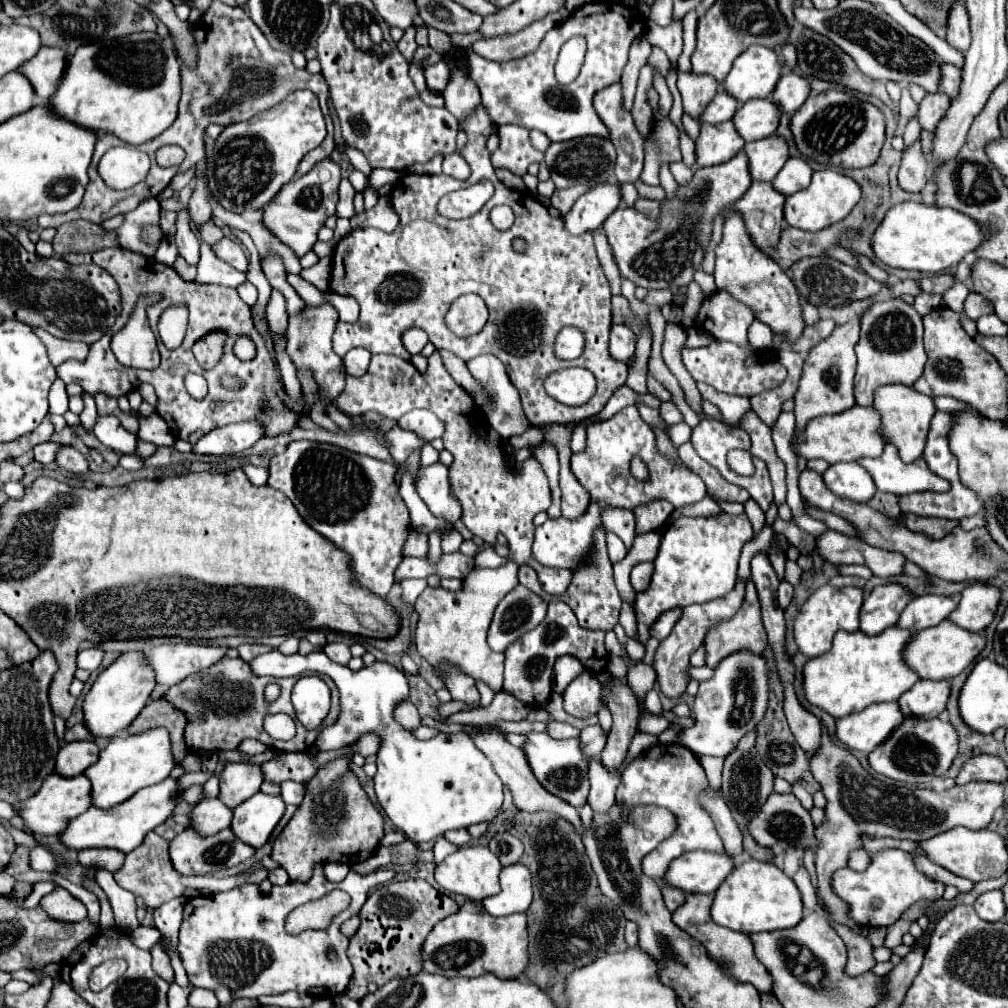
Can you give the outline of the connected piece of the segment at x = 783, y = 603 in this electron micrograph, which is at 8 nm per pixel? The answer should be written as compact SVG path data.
M783 582L781 586L779 586L779 590L777 590L777 605L785 610L793 596L793 587L789 582Z

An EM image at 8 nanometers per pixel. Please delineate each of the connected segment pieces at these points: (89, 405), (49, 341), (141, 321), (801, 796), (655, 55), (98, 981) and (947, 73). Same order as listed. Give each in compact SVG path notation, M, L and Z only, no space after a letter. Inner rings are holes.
M83 396L83 400L85 400L85 410L81 412L81 426L87 430L87 432L91 432L93 430L93 426L95 426L95 420L97 420L97 408L95 408L95 400L93 400L93 396Z
M35 328L39 338L45 342L47 352L49 352L49 360L53 366L59 366L65 360L85 360L87 358L87 344L85 342L71 342L71 340L61 340L51 336L49 332L45 332L43 328Z
M143 296L135 304L127 324L113 334L111 350L123 366L147 370L159 364L159 350L147 320L147 308L155 306L159 300L161 296Z
M795 786L795 788L791 788L791 794L803 804L805 810L811 810L811 808L813 808L813 796L811 796L803 786Z
M653 48L651 56L647 60L648 64L651 64L653 68L657 68L659 76L667 76L667 70L669 70L669 60L665 56L665 52L661 52L659 48Z
M113 958L113 960L107 960L107 962L99 964L99 966L95 966L93 972L91 972L91 976L89 976L91 990L93 992L103 990L111 982L115 982L119 976L123 976L125 970L127 970L127 962L121 960L121 958Z
M941 62L941 80L939 80L939 90L945 92L949 98L957 96L957 86L961 82L961 70L953 64Z

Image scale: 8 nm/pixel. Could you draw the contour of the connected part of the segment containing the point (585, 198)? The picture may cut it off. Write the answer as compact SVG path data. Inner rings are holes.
M599 184L587 190L565 216L565 230L569 234L585 234L597 230L605 218L617 210L621 202L621 188L617 184Z

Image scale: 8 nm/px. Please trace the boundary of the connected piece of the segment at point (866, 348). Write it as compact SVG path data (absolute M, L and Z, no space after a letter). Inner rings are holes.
M893 298L873 304L861 316L861 338L855 346L857 374L855 374L855 398L859 406L873 406L873 394L885 384L913 386L921 376L927 362L923 350L923 320L921 314L907 302Z

